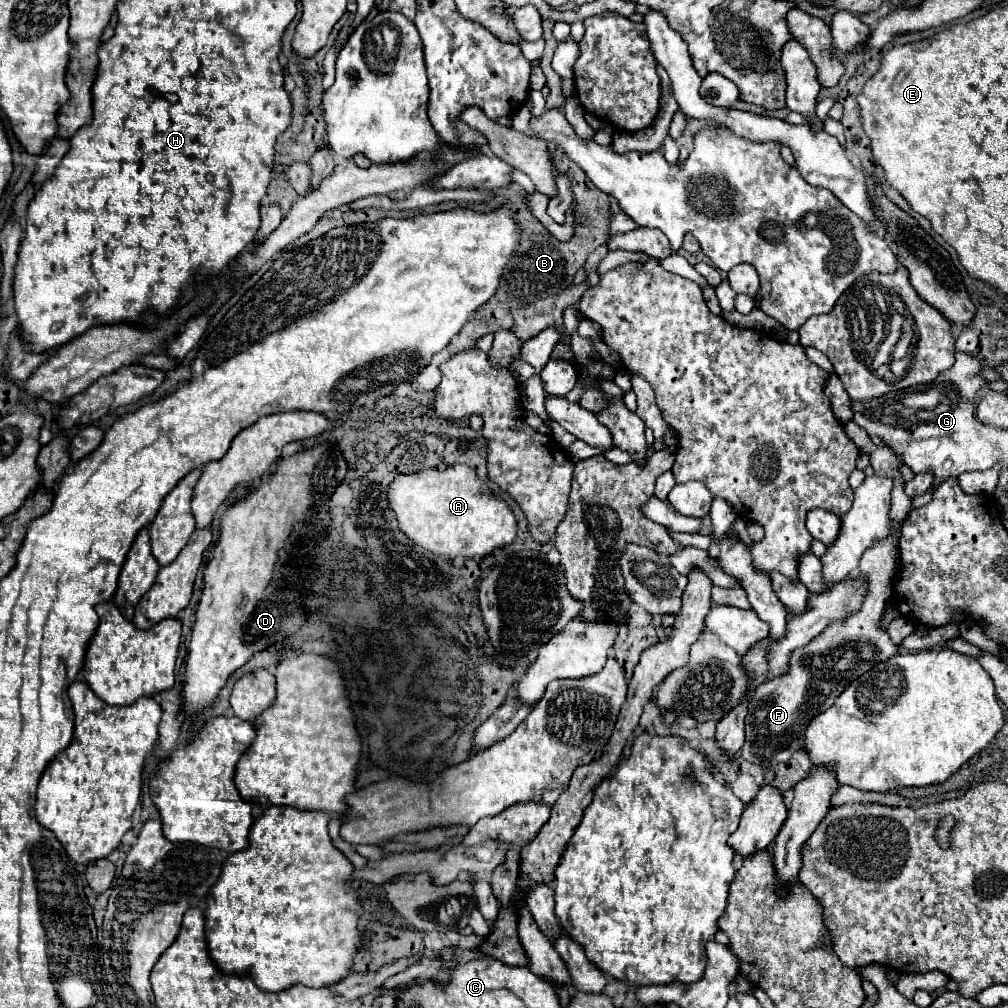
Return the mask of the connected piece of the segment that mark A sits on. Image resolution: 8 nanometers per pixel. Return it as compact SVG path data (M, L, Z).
M465 465L399 473L387 489L387 499L399 529L421 549L447 559L485 557L493 549L509 545L517 533L517 521L507 503L495 497L477 473Z

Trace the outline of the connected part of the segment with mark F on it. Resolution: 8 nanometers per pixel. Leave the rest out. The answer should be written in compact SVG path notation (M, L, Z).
M877 445L877 449L871 453L871 467L875 469L875 473L891 475L895 481L893 505L891 505L893 529L887 539L867 549L859 563L861 573L869 575L869 591L861 611L851 615L843 623L835 623L827 627L821 635L817 635L811 643L807 643L807 647L799 647L789 659L787 673L777 675L775 679L767 679L755 689L753 701L749 703L749 713L745 717L745 745L741 747L741 755L747 761L759 763L763 767L789 761L791 755L803 747L803 727L807 727L811 717L831 707L831 703L835 703L835 697L839 697L851 681L867 673L879 659L887 661L889 657L897 655L899 649L891 643L889 635L879 629L877 623L885 611L885 601L891 597L893 591L891 587L895 579L897 529L901 521L907 517L911 507L911 499L903 491L901 473L897 471L899 463L901 459L887 445Z

